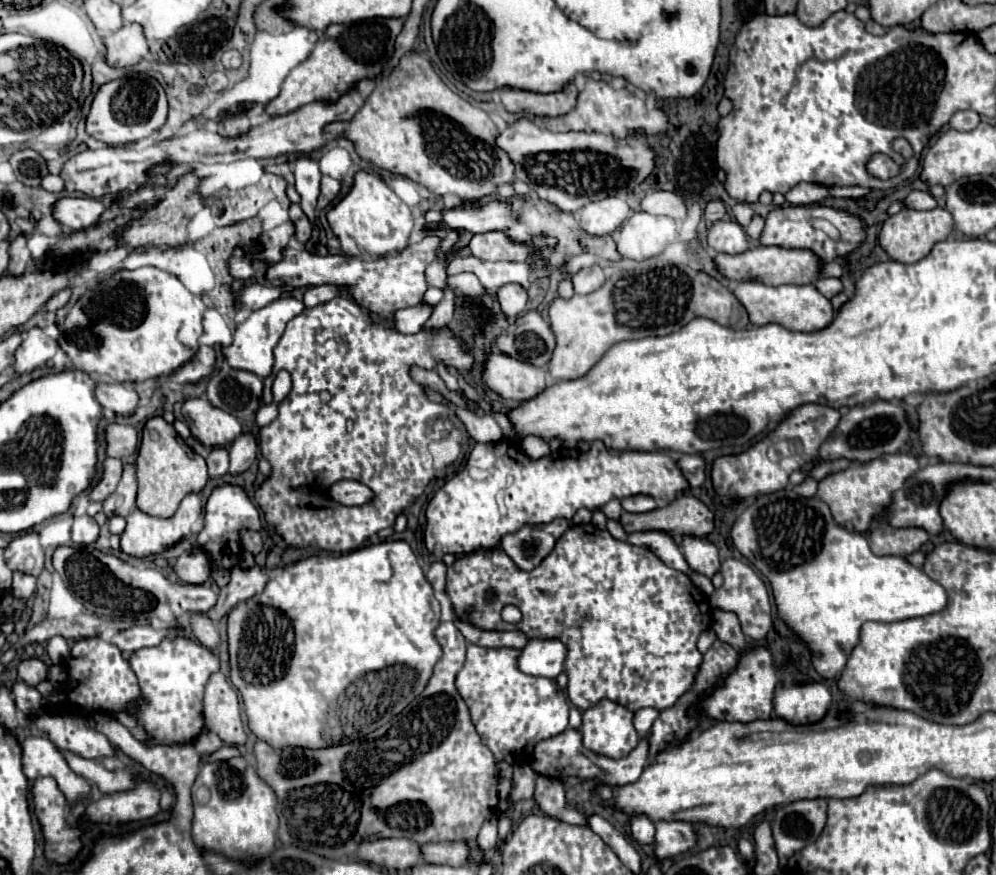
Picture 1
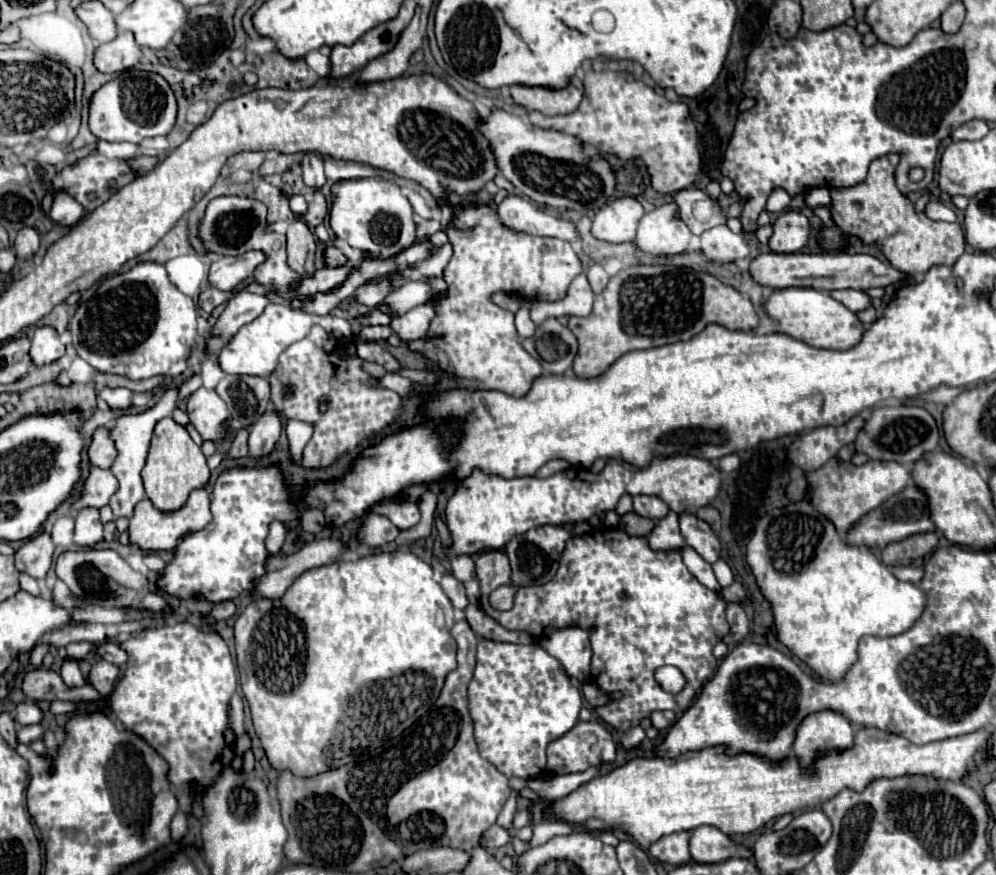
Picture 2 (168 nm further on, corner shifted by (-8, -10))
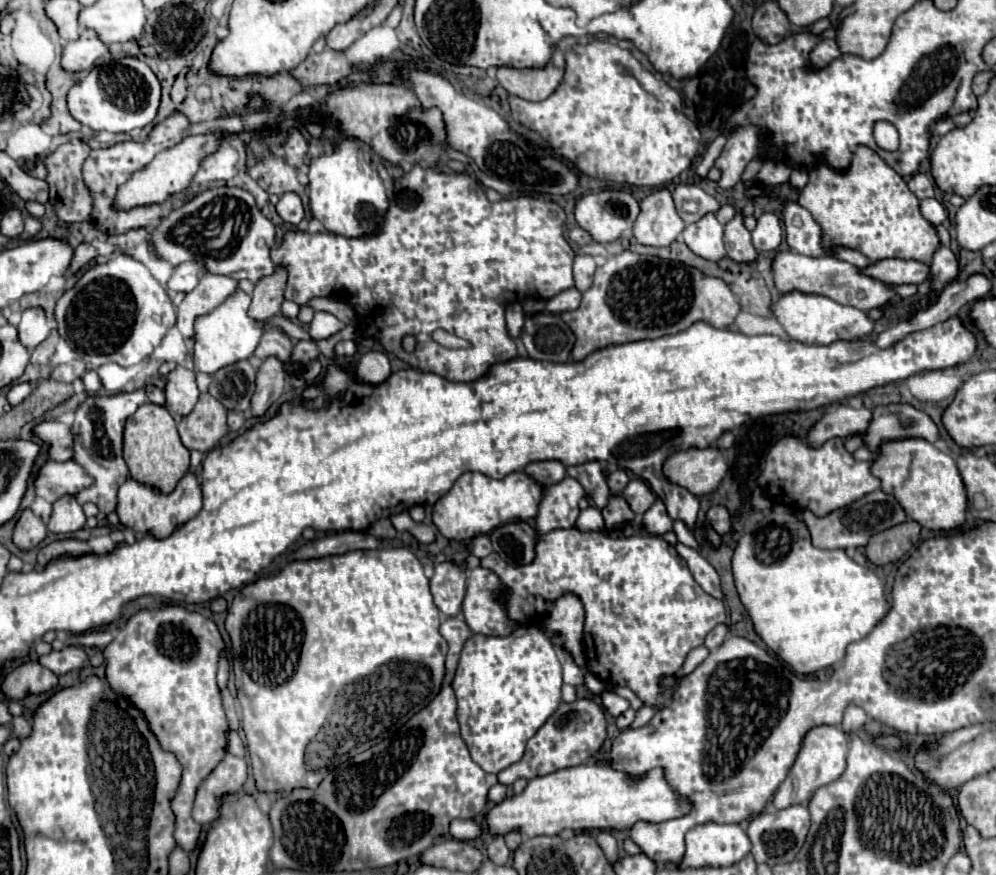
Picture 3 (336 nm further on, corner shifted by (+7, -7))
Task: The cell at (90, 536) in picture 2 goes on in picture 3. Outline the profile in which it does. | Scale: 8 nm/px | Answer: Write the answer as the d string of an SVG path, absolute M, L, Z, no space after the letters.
M64 496L54 502L54 512L48 522L48 530L56 534L68 534L84 528L86 516L82 512L82 506L74 496Z

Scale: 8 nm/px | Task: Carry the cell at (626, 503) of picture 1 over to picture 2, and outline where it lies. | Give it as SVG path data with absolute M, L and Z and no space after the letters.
M635 495L633 497L635 503L635 513L649 517L649 519L663 519L669 513L669 507L663 499L659 497L651 497L651 495Z

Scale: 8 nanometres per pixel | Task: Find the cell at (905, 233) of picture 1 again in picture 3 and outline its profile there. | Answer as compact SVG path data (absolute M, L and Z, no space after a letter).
M858 146L856 158L846 174L824 164L810 172L808 184L800 190L798 204L804 206L822 226L826 242L836 242L862 252L872 262L902 258L930 264L940 246L934 226L920 214L918 198L874 150Z

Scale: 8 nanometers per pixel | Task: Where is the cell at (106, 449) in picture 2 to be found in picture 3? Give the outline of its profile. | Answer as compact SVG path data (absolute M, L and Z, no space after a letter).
M42 422L34 428L34 432L50 444L50 458L56 462L72 460L74 456L74 434L72 428L62 422Z

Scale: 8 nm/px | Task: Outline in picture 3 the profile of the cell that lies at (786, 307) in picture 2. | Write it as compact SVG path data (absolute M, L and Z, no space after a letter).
M798 290L782 294L772 304L772 314L792 340L798 340L804 344L816 344L816 346L828 346L836 340L866 338L872 334L872 328L874 328L862 310L856 310L852 306L842 306L820 294L804 294Z

